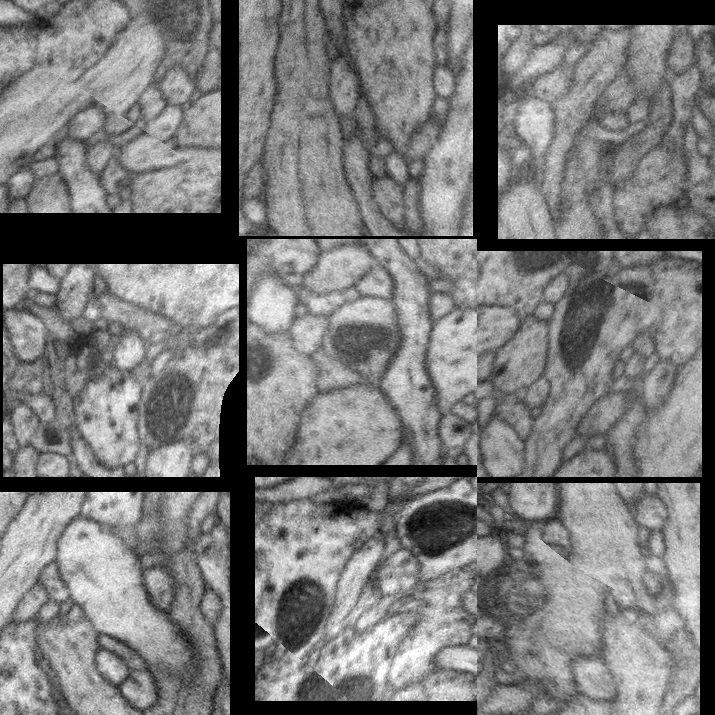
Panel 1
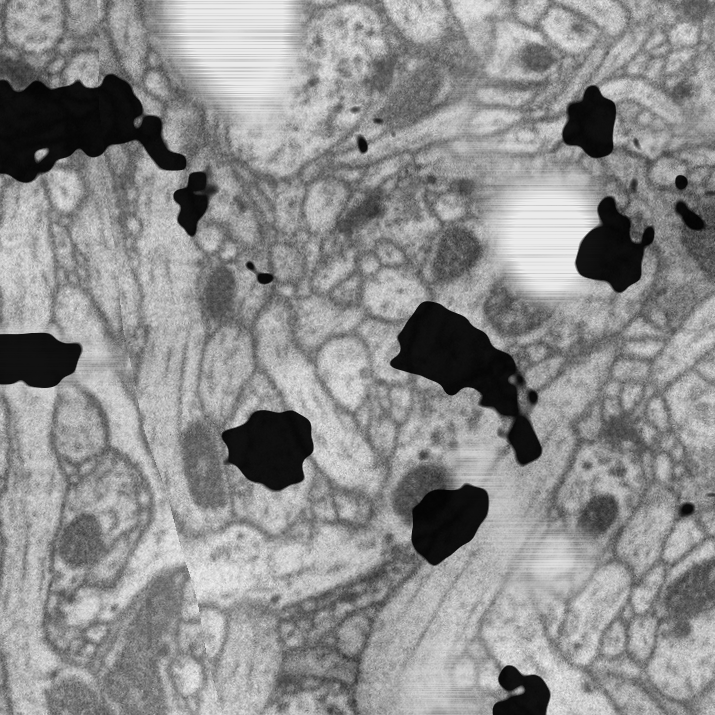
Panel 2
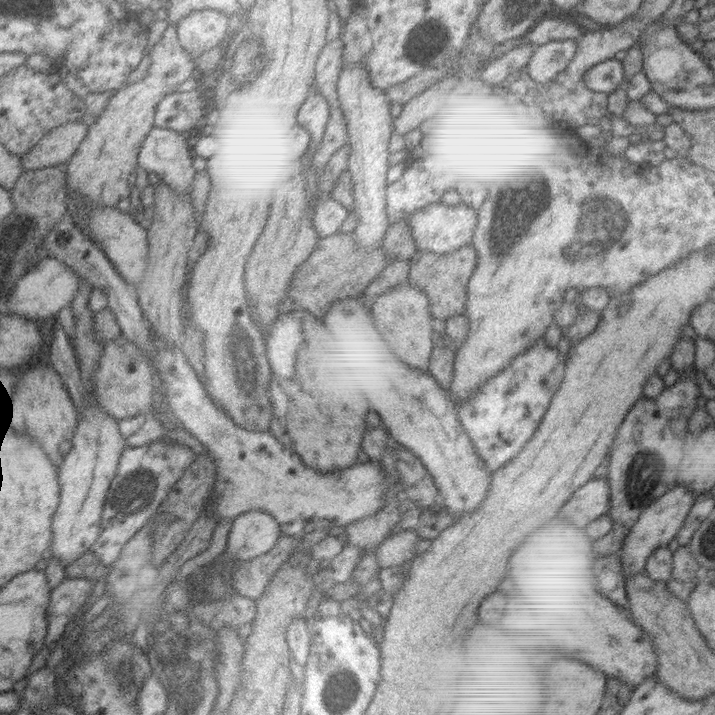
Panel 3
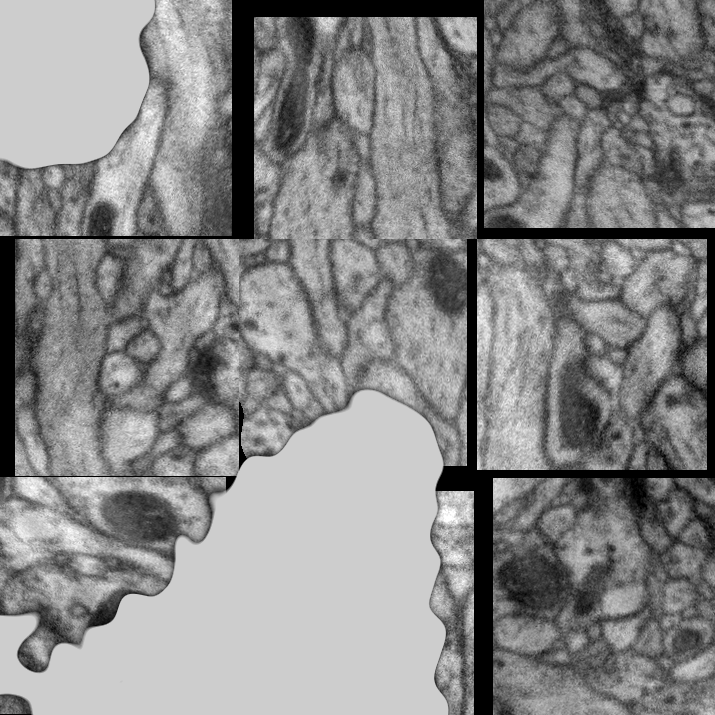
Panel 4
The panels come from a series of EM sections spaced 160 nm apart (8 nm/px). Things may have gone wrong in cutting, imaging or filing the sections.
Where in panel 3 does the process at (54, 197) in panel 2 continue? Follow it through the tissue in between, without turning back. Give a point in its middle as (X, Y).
(163, 153)

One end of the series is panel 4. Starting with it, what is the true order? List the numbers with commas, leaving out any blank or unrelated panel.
4, 1, 3, 2

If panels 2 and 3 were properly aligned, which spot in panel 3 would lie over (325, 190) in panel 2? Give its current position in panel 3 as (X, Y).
(411, 112)

